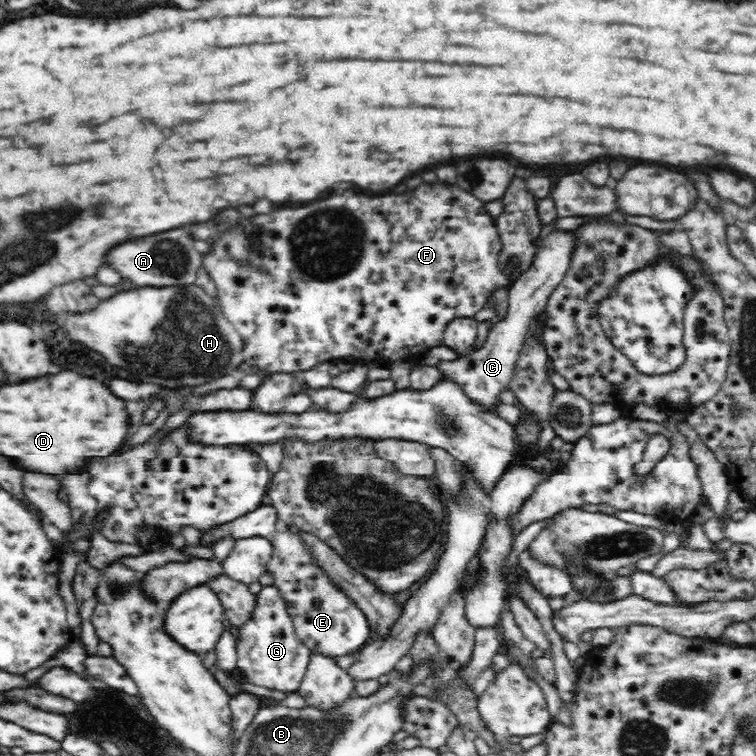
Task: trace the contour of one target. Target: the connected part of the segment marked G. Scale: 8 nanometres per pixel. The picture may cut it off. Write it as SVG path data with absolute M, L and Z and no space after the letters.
M263 586L255 594L254 610L250 612L250 618L238 628L238 662L235 669L249 683L285 693L299 689L306 666L310 662L310 649L295 635L294 623L287 606L286 599L282 597L282 591L277 586Z

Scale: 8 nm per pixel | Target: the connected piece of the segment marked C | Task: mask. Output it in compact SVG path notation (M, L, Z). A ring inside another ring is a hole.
M552 231L538 246L528 270L520 272L516 280L508 286L506 315L489 330L484 346L466 358L458 358L452 362L440 362L436 365L442 371L444 378L456 382L459 388L462 388L463 394L466 394L471 403L476 403L482 409L496 413L496 406L500 403L500 394L510 388L513 370L532 324L536 322L538 316L543 314L552 290L562 282L562 277L568 272L572 248L574 248L574 243L572 243L572 235L569 231Z

